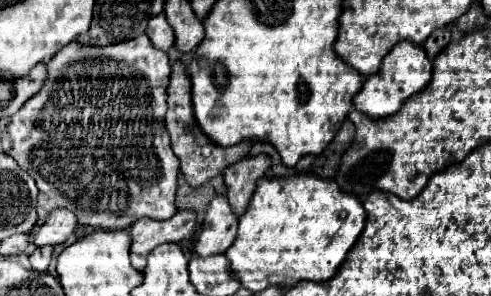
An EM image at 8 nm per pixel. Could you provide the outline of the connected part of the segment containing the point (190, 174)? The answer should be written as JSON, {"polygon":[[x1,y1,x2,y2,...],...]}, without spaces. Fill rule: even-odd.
{"polygon":[[176,62,172,68,172,78,170,78,170,86,168,86,168,114,166,114,164,122,166,122,166,130,170,134,170,140,172,140,172,150,180,160,180,172,184,174,186,182,192,188,202,186,210,178,218,176,224,168,246,158,250,152,250,142,240,142,230,148,222,148,222,146,212,144,208,140,208,136,202,130,198,130,198,124,194,124,194,112,192,112,192,104,190,104,190,78,180,62]]}

